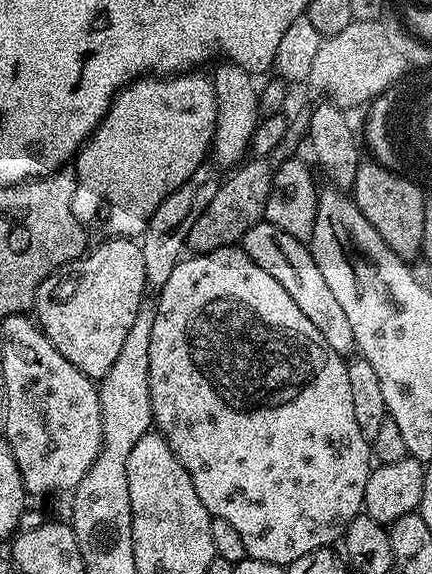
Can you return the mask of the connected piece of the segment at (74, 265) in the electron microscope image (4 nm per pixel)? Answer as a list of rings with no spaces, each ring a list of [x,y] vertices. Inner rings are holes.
[[[110,236],[107,242],[102,242],[98,247],[87,249],[82,257],[64,264],[60,269],[54,270],[40,284],[34,297],[33,309],[38,310],[36,321],[42,327],[42,332],[47,340],[52,343],[80,372],[90,378],[100,380],[116,364],[116,356],[120,356],[120,347],[140,308],[144,305],[142,296],[148,292],[146,284],[144,257],[139,243],[130,236]]]

